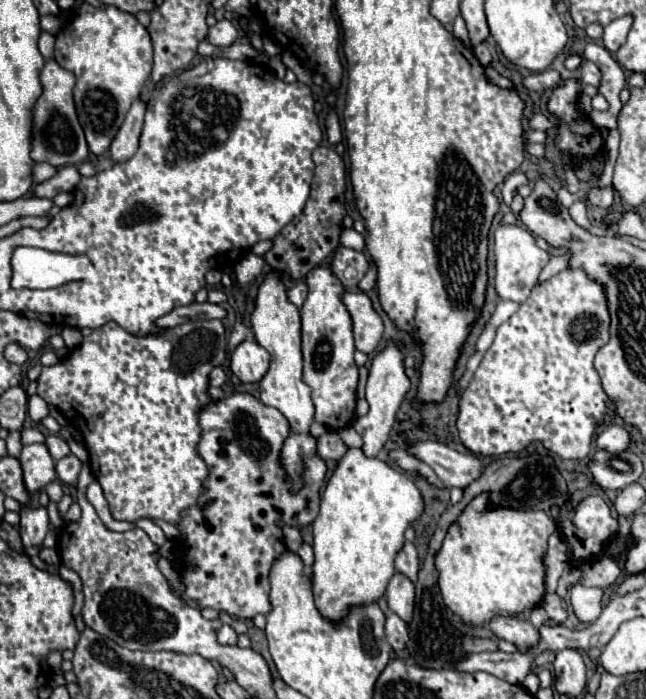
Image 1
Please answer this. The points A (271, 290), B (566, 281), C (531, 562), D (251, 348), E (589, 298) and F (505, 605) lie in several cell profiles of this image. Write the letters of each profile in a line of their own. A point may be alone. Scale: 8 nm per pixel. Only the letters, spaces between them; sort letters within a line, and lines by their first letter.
A
B E
C F
D

